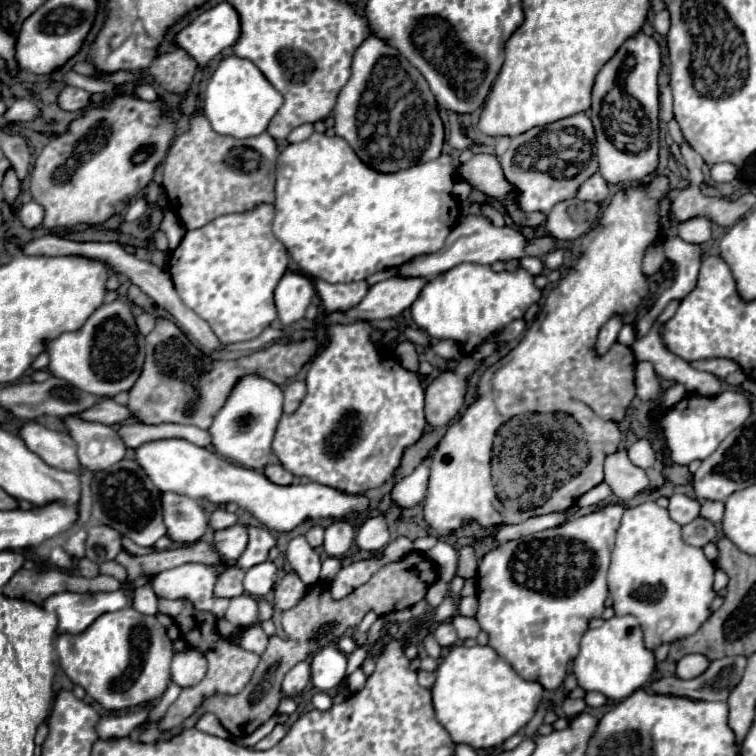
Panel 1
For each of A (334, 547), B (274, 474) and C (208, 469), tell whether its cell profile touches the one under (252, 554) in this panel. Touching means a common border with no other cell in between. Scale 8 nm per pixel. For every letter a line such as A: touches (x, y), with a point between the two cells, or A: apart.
A: apart
B: apart
C: touches (267, 528)

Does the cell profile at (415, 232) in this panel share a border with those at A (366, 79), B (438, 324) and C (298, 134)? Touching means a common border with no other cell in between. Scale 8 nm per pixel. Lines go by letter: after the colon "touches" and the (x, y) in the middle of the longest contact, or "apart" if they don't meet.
A: touches (376, 169)
B: apart
C: touches (303, 140)

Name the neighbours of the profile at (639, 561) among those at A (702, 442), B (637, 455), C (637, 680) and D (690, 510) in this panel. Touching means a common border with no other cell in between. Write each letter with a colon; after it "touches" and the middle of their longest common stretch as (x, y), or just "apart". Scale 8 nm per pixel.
A: apart
B: apart
C: touches (639, 627)
D: touches (671, 518)

